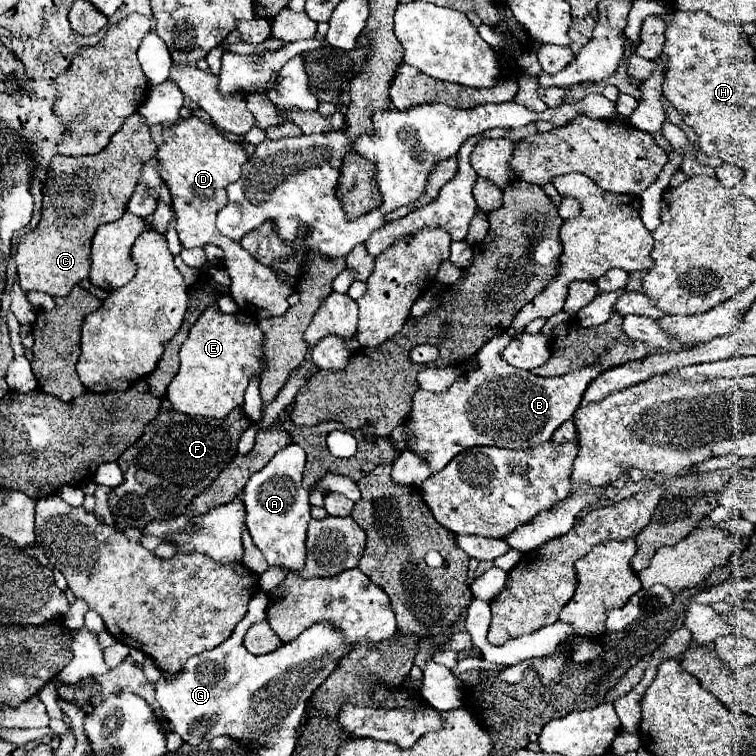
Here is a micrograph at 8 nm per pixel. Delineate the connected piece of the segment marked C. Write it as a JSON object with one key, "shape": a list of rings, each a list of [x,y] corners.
{"shape":[[[130,115],[122,129],[96,155],[64,157],[54,155],[42,187],[42,219],[34,231],[24,233],[14,251],[18,283],[24,293],[42,291],[48,295],[70,295],[72,287],[90,275],[90,241],[104,223],[120,219],[142,173],[142,165],[156,155],[150,125],[142,115]]]}

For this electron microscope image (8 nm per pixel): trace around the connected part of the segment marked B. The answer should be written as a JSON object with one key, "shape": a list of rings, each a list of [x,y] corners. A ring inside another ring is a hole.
{"shape":[[[506,333],[490,339],[480,349],[480,365],[462,373],[444,393],[432,393],[426,389],[414,393],[412,409],[406,419],[406,425],[410,427],[408,449],[414,455],[424,457],[428,467],[432,467],[432,475],[444,469],[454,455],[474,445],[524,449],[548,441],[564,421],[574,417],[584,389],[596,379],[596,375],[610,367],[652,355],[652,347],[644,347],[644,343],[636,343],[636,339],[628,345],[612,343],[608,355],[600,355],[592,367],[544,379],[502,361],[502,349],[498,348],[503,348],[503,344],[511,340],[512,337]]]}

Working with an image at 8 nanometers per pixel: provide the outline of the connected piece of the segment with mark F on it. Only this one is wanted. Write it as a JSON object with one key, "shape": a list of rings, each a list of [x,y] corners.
{"shape":[[[164,397],[156,419],[144,427],[144,435],[116,461],[124,473],[124,483],[110,493],[110,509],[116,519],[116,529],[144,529],[152,519],[182,515],[190,501],[200,495],[234,459],[238,453],[238,439],[250,425],[252,421],[242,405],[226,419],[200,419],[176,413]]]}

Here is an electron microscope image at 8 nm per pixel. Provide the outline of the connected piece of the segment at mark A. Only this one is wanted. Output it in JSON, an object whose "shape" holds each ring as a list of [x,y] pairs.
{"shape":[[[292,443],[278,451],[278,455],[274,455],[262,471],[254,473],[244,487],[242,499],[248,511],[246,527],[270,567],[298,571],[306,563],[306,527],[312,517],[308,491],[302,487],[304,463],[304,449]]]}

